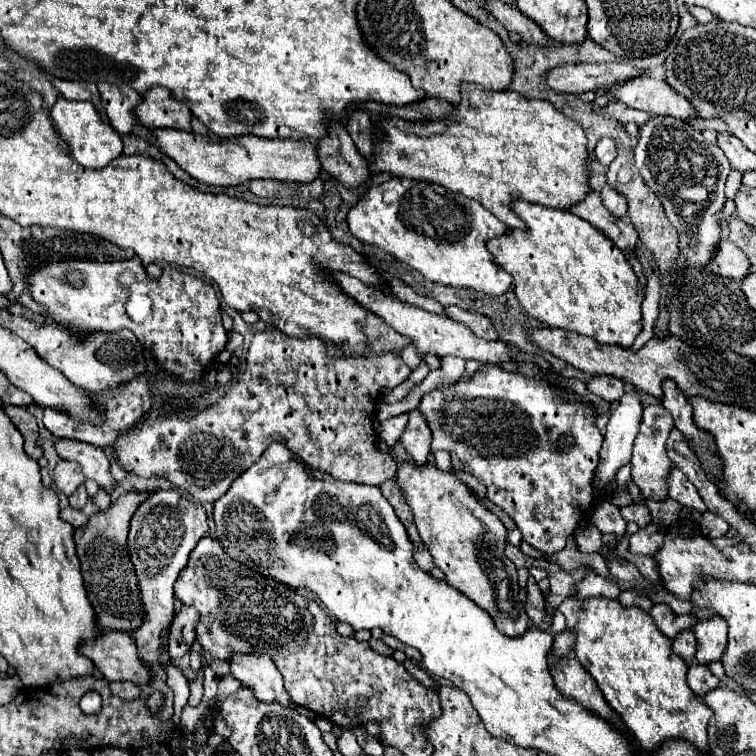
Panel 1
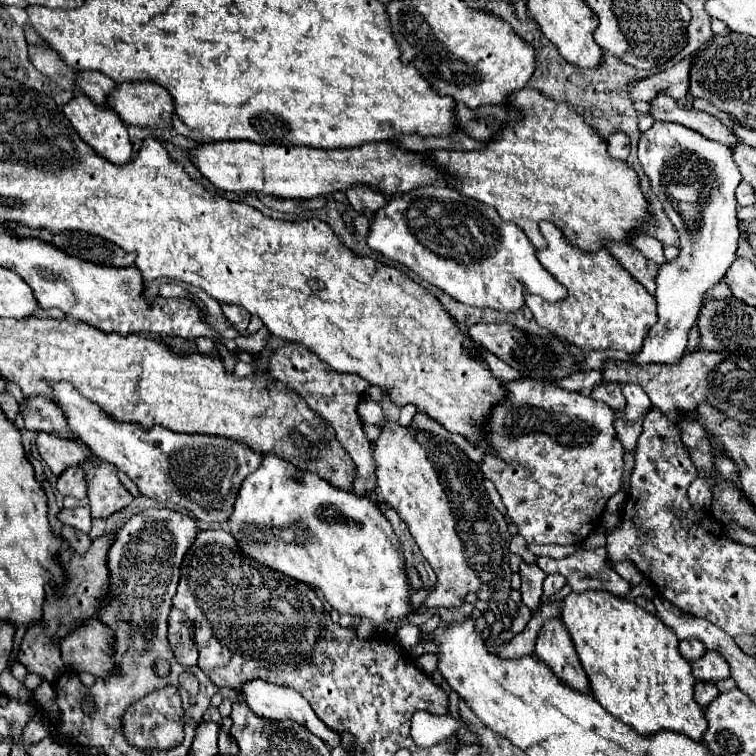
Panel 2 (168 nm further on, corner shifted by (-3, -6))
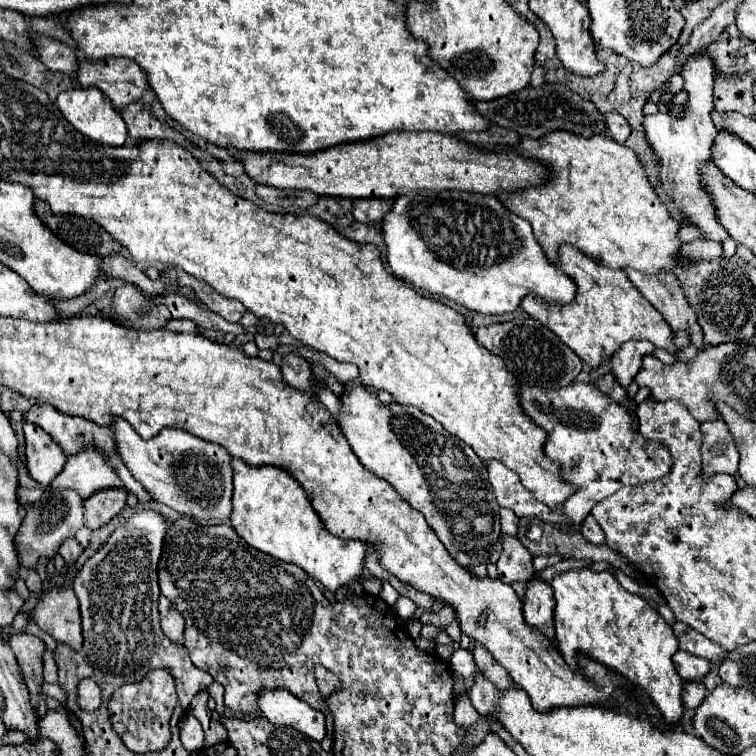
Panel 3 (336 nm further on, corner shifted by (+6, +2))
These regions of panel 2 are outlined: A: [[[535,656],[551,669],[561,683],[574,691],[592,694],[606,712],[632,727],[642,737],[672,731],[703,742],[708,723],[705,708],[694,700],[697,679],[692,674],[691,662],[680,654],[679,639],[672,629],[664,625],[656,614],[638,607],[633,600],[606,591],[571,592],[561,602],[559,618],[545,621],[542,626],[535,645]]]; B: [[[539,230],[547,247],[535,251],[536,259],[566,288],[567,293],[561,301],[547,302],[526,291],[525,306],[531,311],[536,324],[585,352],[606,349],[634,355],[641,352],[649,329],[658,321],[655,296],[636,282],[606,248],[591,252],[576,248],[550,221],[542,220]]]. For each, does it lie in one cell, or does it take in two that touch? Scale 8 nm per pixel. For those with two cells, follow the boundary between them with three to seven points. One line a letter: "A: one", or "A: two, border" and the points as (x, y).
A: two, border (560, 617), (575, 649), (575, 653), (579, 658), (579, 663), (585, 672), (591, 693)
B: one

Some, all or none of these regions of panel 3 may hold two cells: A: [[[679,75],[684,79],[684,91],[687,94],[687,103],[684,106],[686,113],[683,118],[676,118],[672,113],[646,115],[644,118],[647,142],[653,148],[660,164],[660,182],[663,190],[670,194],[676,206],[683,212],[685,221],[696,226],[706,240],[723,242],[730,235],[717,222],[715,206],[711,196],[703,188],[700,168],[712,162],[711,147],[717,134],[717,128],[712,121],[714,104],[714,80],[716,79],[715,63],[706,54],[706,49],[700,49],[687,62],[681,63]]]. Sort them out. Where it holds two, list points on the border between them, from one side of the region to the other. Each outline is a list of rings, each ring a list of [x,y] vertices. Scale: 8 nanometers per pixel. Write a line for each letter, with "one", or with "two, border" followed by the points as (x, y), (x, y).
A: one

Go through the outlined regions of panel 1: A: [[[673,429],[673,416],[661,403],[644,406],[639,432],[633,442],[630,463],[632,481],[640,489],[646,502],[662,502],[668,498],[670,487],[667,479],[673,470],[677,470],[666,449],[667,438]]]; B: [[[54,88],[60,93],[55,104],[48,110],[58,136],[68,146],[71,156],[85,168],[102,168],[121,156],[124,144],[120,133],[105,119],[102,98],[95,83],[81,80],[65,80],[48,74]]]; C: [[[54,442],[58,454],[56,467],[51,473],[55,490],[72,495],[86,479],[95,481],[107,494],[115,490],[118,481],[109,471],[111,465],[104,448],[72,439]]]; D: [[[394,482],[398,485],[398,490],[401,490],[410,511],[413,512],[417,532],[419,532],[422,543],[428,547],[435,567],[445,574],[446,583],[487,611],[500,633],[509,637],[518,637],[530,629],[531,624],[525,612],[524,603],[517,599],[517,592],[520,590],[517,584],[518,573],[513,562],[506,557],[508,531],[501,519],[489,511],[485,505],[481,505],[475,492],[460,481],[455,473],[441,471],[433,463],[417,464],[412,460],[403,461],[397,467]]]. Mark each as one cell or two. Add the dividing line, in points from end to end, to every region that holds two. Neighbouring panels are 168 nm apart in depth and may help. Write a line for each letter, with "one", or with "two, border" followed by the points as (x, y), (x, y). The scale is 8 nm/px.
A: one
B: two, border (60, 96), (62, 95), (68, 99), (88, 100), (104, 117)
C: two, border (57, 459), (76, 462), (86, 478)
D: one

